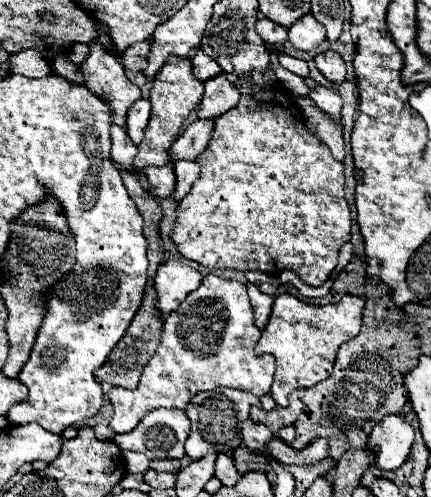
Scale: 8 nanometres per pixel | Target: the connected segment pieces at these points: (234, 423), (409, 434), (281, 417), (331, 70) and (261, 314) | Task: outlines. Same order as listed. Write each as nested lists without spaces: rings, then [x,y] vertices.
[[[217,388],[213,392],[199,392],[197,396],[193,396],[187,408],[187,416],[191,420],[191,432],[185,440],[187,456],[199,460],[211,452],[231,454],[243,442],[241,424],[249,418],[251,406],[259,406],[259,398],[235,388]]]
[[[397,414],[385,416],[373,426],[367,446],[377,448],[377,466],[383,470],[397,470],[409,456],[413,444],[413,426]]]
[[[291,396],[287,408],[275,406],[269,412],[265,412],[263,408],[251,408],[251,420],[267,424],[271,428],[271,432],[277,434],[283,426],[291,426],[301,412],[303,412],[303,402],[297,396]]]
[[[323,52],[315,56],[315,64],[319,72],[333,84],[341,84],[345,80],[345,62],[337,52]]]
[[[251,282],[247,284],[247,292],[249,292],[249,300],[251,300],[251,306],[253,306],[253,312],[255,312],[255,326],[263,330],[267,326],[267,320],[269,320],[269,314],[271,314],[275,296],[269,296],[269,294],[261,292]]]

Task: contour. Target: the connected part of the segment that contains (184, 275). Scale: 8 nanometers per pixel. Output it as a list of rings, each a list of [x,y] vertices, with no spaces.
[[[169,258],[161,264],[155,276],[155,290],[157,290],[157,308],[163,314],[169,314],[177,310],[177,306],[187,298],[189,292],[193,292],[197,286],[201,286],[201,280],[205,276],[185,264],[183,260]]]

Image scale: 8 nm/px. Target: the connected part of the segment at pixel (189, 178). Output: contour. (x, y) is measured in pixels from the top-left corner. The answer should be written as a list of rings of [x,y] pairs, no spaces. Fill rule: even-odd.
[[[177,160],[175,162],[175,176],[177,176],[177,188],[175,188],[173,196],[177,200],[183,200],[199,176],[199,164],[195,160],[189,160],[189,162]]]

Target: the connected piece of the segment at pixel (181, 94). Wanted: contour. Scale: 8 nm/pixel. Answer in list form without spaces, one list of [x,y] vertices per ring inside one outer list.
[[[171,56],[167,60],[167,64],[161,68],[161,72],[153,80],[153,88],[151,88],[151,96],[149,96],[153,110],[151,110],[149,124],[145,128],[145,138],[139,144],[139,152],[135,156],[135,160],[137,160],[135,168],[137,170],[143,170],[143,168],[147,168],[151,164],[163,166],[163,164],[169,162],[169,148],[173,146],[173,140],[177,140],[181,124],[189,116],[189,112],[199,106],[201,98],[203,98],[203,82],[199,82],[193,76],[191,60]]]

